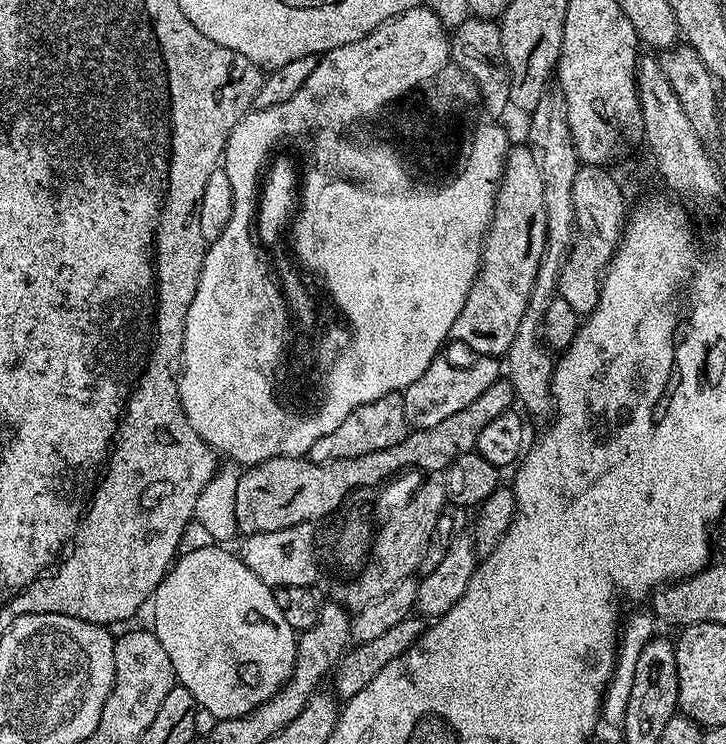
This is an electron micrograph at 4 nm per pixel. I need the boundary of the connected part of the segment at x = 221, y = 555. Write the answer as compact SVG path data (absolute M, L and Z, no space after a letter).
M211 546L204 549L190 550L189 552L177 555L172 567L169 568L168 573L162 578L162 582L156 588L156 592L150 601L153 624L151 624L151 627L156 633L158 642L162 642L162 647L166 649L166 654L174 666L174 674L176 675L179 687L190 690L190 694L194 694L197 705L210 710L210 714L214 714L217 720L242 718L255 710L259 704L266 702L273 696L292 677L294 662L296 661L296 642L298 639L298 633L288 625L286 618L282 618L282 610L278 610L275 591L269 588L266 582L262 582L262 578L258 578L258 574L254 574L254 570L250 570L250 566L246 566L235 551L227 552L224 548L227 547Z

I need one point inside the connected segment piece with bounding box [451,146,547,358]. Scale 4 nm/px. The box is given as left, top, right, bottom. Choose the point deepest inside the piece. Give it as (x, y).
(497, 300)

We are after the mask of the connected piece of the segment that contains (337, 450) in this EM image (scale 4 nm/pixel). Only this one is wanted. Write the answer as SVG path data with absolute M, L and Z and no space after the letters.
M391 392L355 408L331 434L318 438L318 442L310 446L307 459L315 464L325 464L342 458L358 458L358 454L374 454L374 450L386 450L386 446L398 446L409 431L404 397L401 393Z

